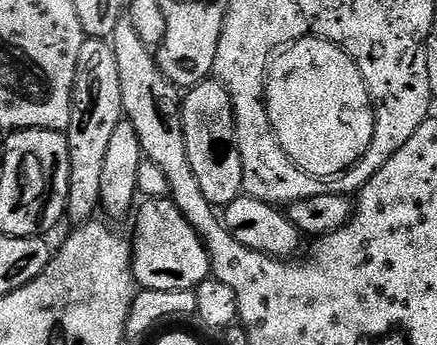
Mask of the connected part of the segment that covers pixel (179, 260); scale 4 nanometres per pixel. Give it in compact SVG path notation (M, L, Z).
M165 196L145 199L137 207L133 218L132 269L135 283L141 289L156 292L193 290L211 277L210 257L202 243L202 237L195 232L192 224L188 224L188 220L184 220L180 208L176 208L171 198Z

